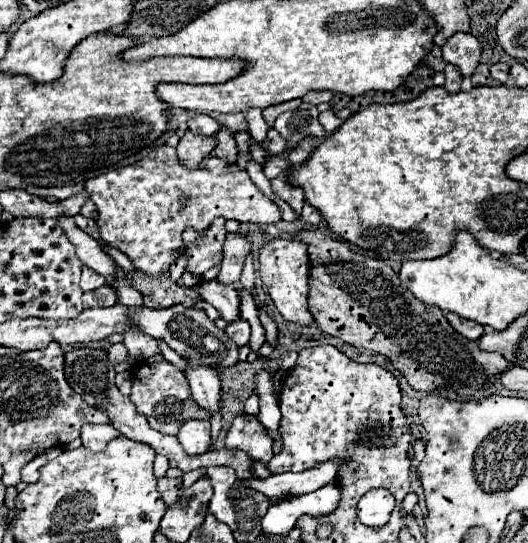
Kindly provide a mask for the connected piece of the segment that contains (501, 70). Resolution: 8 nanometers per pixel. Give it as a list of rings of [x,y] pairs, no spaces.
[[[495,63],[491,65],[491,77],[499,83],[507,83],[509,77],[509,65],[507,63]]]

